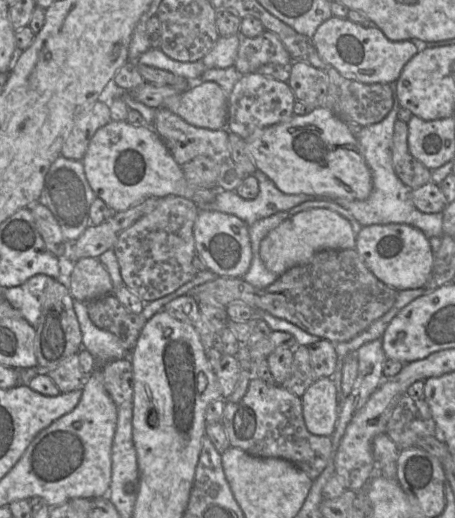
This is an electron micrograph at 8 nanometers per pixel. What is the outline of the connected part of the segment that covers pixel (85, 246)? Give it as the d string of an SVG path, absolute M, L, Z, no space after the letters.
M110 220L98 226L89 226L73 244L66 241L64 255L73 263L81 258L98 258L105 251L113 249L118 234Z

